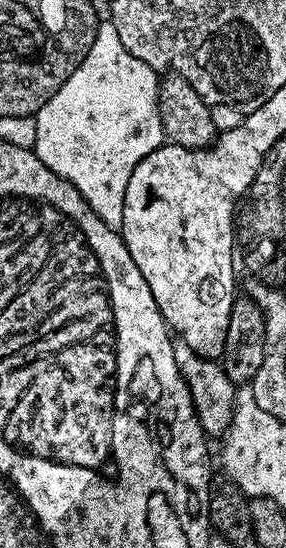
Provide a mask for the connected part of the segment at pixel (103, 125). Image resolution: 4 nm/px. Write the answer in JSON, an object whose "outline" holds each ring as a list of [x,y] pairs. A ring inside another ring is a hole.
{"outline":[[[103,22],[98,25],[93,45],[83,62],[35,114],[33,151],[84,199],[91,199],[100,188],[91,200],[91,207],[106,225],[120,225],[125,188],[134,166],[141,161],[138,156],[129,157],[127,150],[123,150],[123,146],[127,148],[121,136],[123,108],[127,108],[133,98],[157,98],[158,87],[158,73],[127,52],[113,23]]]}

